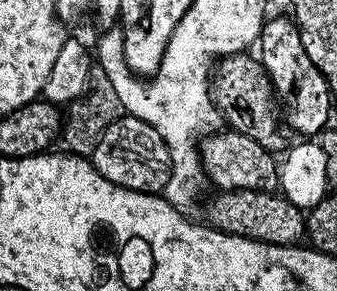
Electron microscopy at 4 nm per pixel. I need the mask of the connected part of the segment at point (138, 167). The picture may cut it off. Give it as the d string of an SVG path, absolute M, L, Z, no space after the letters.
M122 114L103 133L99 145L95 145L91 156L95 169L107 181L132 191L150 193L164 192L173 172L173 162L169 146L159 137L159 133L147 121L139 121L133 115Z

